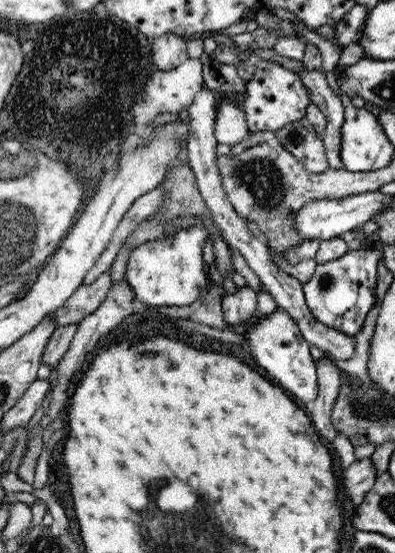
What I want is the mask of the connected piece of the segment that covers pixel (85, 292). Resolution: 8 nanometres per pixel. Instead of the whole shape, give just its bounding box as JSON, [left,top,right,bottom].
[53,269,113,326]

